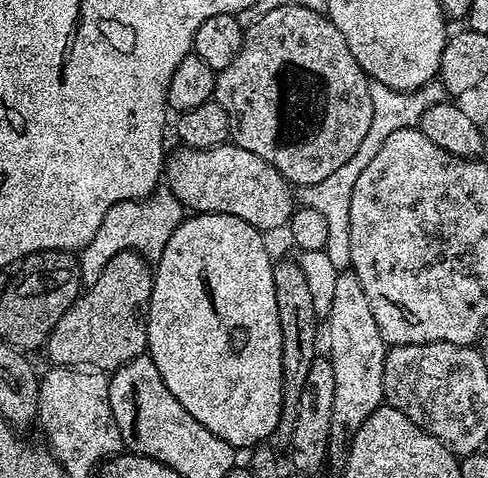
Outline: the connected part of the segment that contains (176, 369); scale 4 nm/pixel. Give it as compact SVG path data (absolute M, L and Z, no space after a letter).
M192 213L181 219L180 223L170 233L170 239L162 249L159 259L155 260L152 272L152 292L148 302L146 321L146 337L148 338L148 358L158 365L158 374L162 376L162 381L166 381L166 389L174 393L178 405L194 417L214 437L222 437L231 447L237 449L251 449L265 441L271 440L279 418L283 411L283 383L282 383L282 330L278 325L278 301L276 300L276 290L274 289L274 273L272 264L274 255L268 252L268 247L264 244L265 236L254 225L246 225L242 217L230 217L222 213Z

